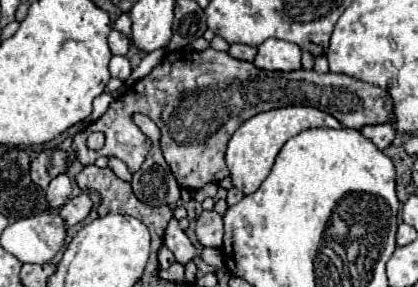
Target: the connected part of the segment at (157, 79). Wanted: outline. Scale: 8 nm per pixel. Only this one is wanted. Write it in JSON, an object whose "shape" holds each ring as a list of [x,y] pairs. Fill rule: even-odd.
{"shape":[[[214,49],[206,51],[168,51],[160,65],[156,65],[144,79],[136,81],[120,99],[114,99],[108,111],[84,131],[72,137],[72,149],[82,165],[92,165],[98,157],[118,157],[126,163],[130,173],[136,173],[152,141],[134,125],[132,113],[144,113],[156,125],[160,125],[160,145],[166,163],[170,165],[180,187],[198,191],[206,183],[220,183],[228,177],[228,167],[224,163],[226,145],[232,133],[250,117],[290,105],[316,107],[332,117],[336,117],[344,127],[360,129],[364,125],[392,123],[392,99],[376,89],[376,85],[358,81],[348,75],[338,73],[316,73],[316,71],[264,71],[254,63],[240,61],[228,53]],[[94,131],[106,135],[106,145],[100,151],[90,151],[86,147],[86,137]]]}

